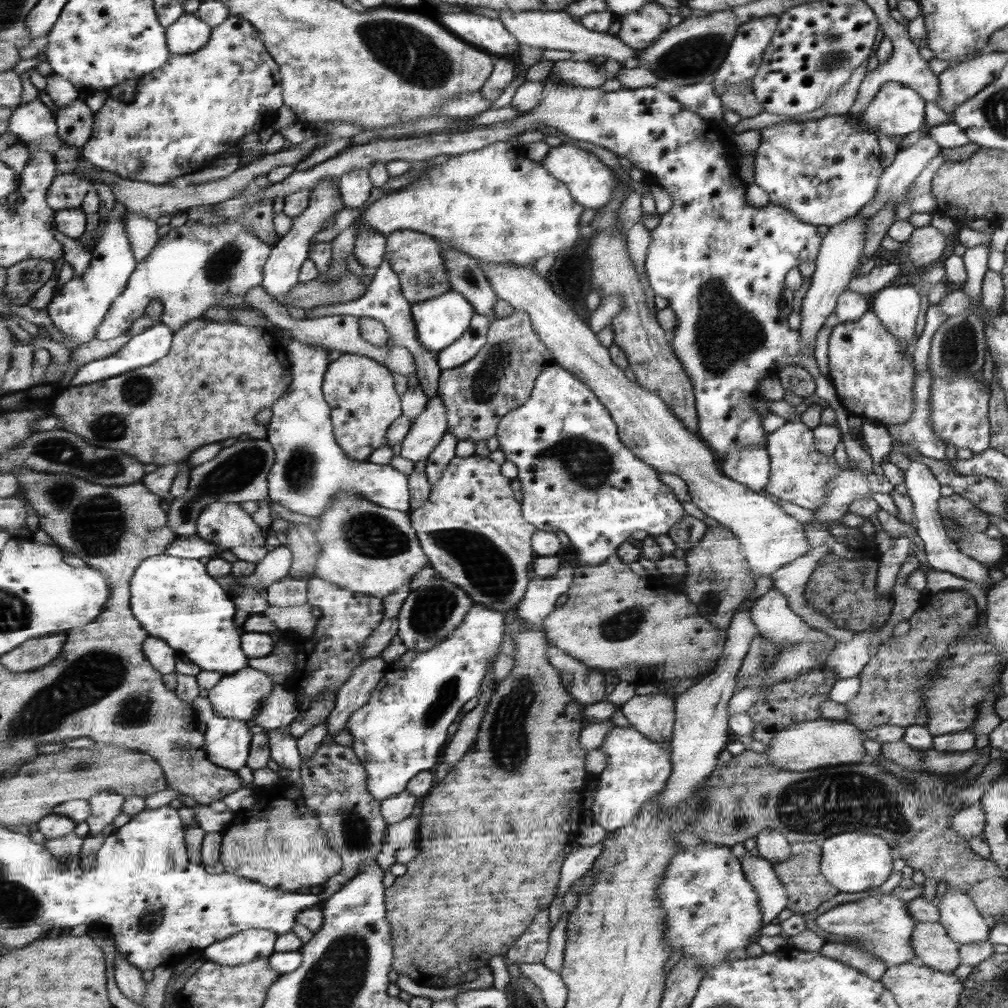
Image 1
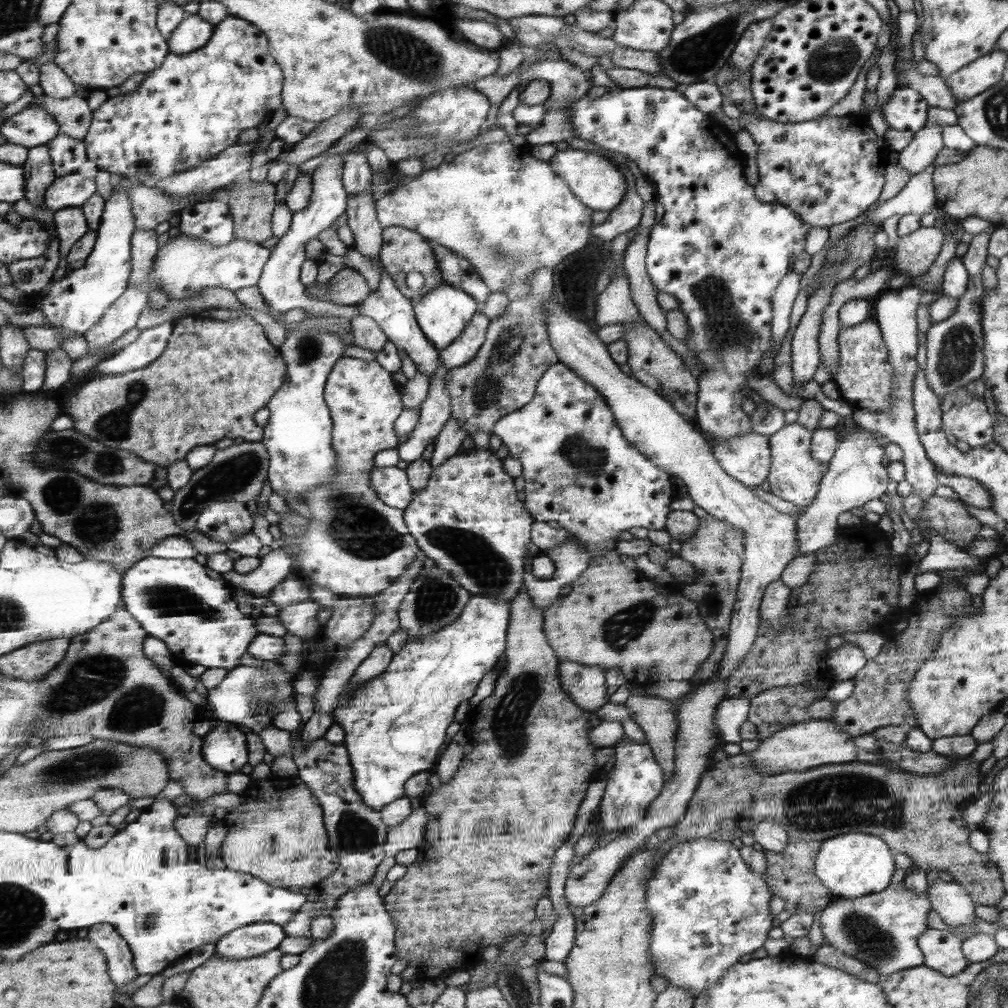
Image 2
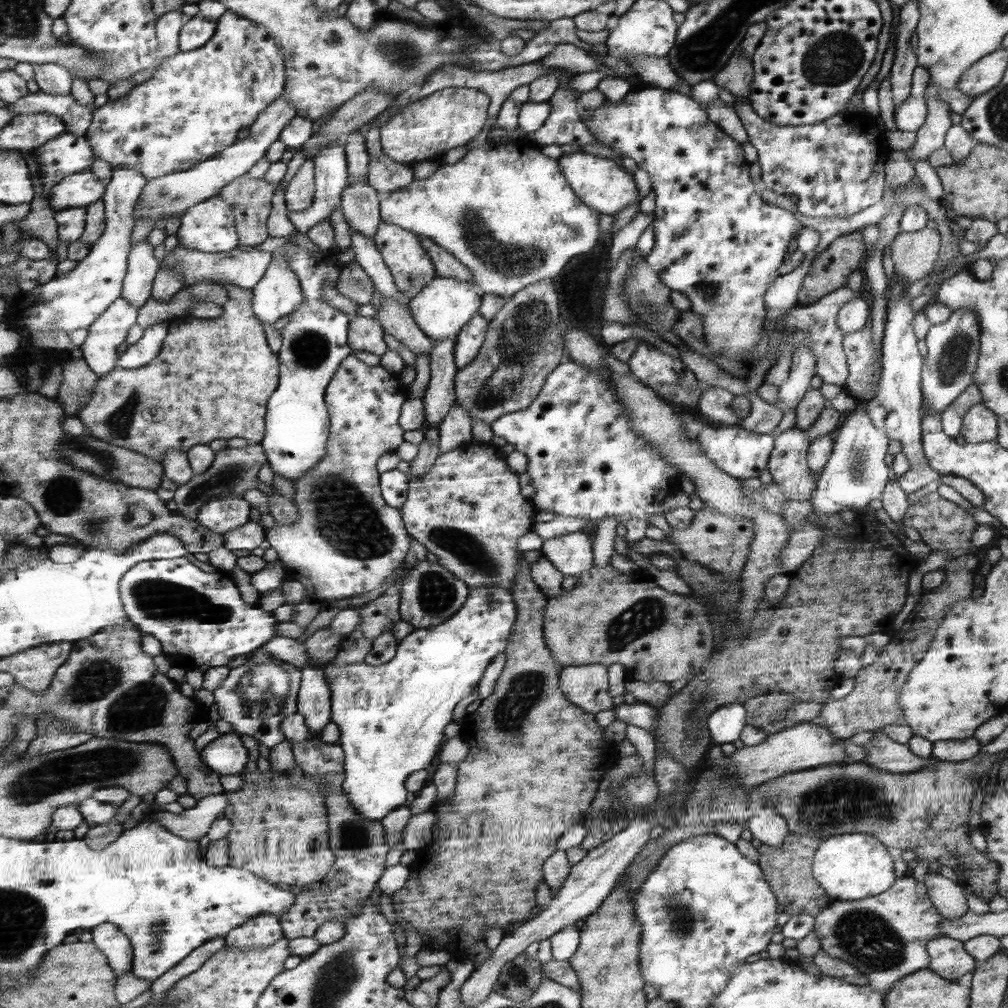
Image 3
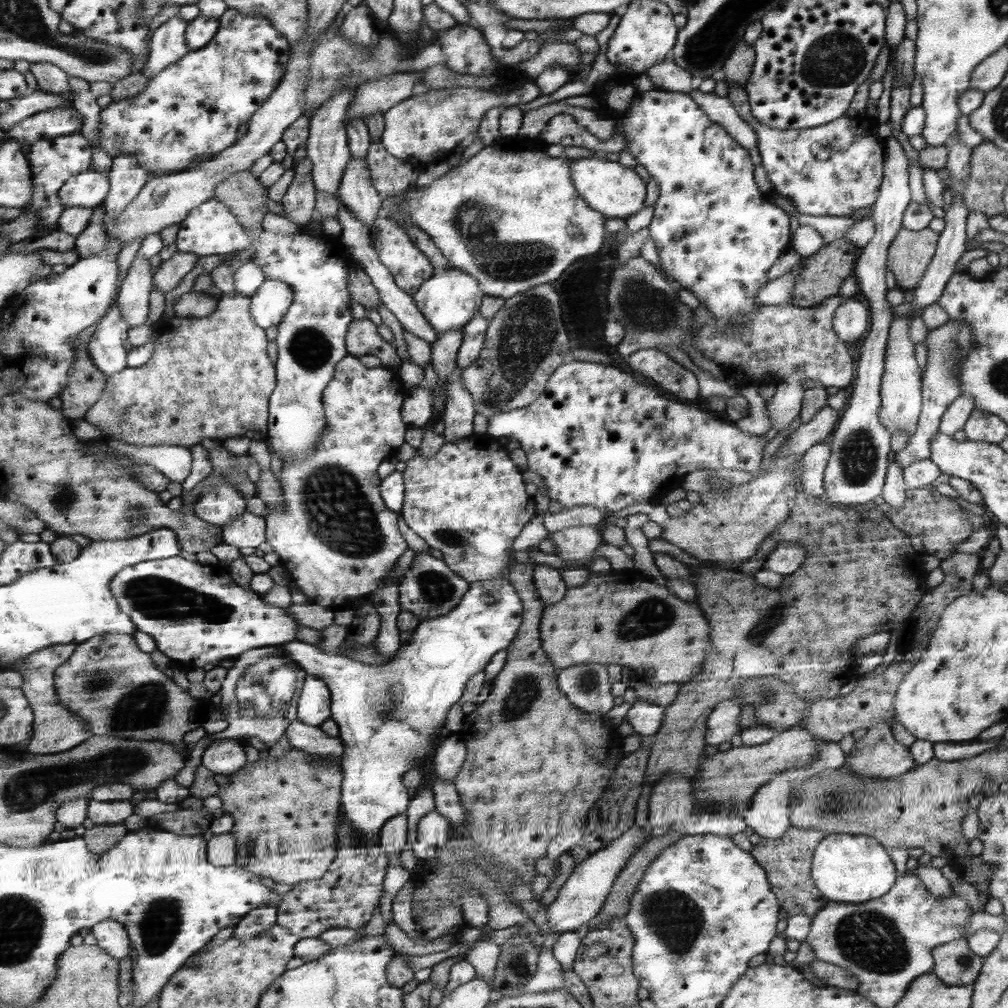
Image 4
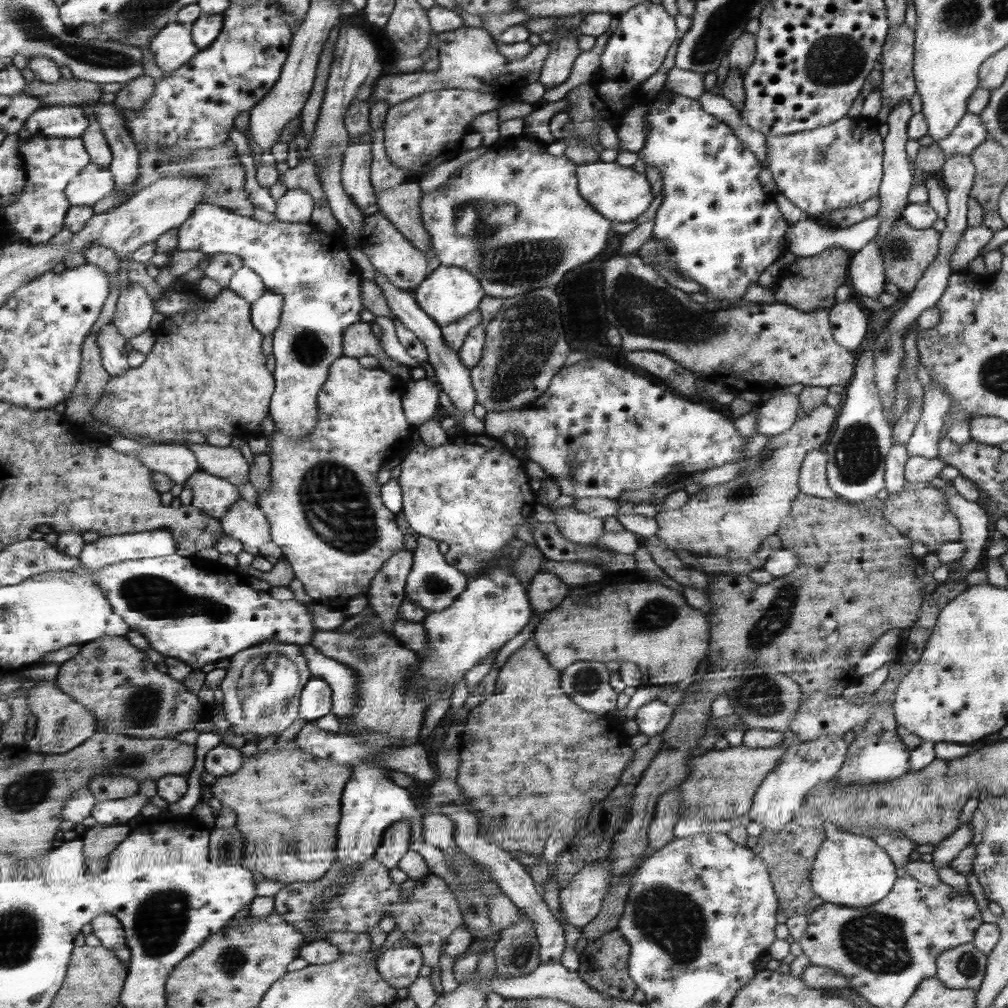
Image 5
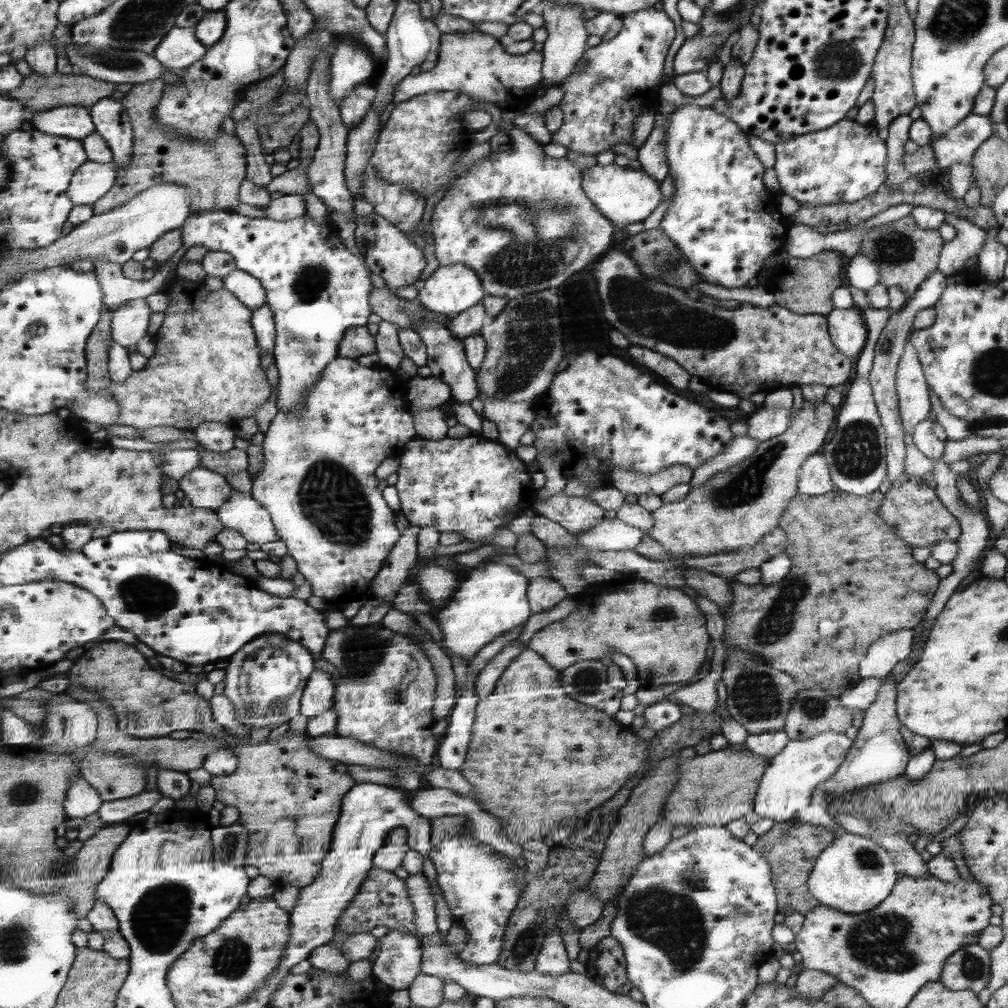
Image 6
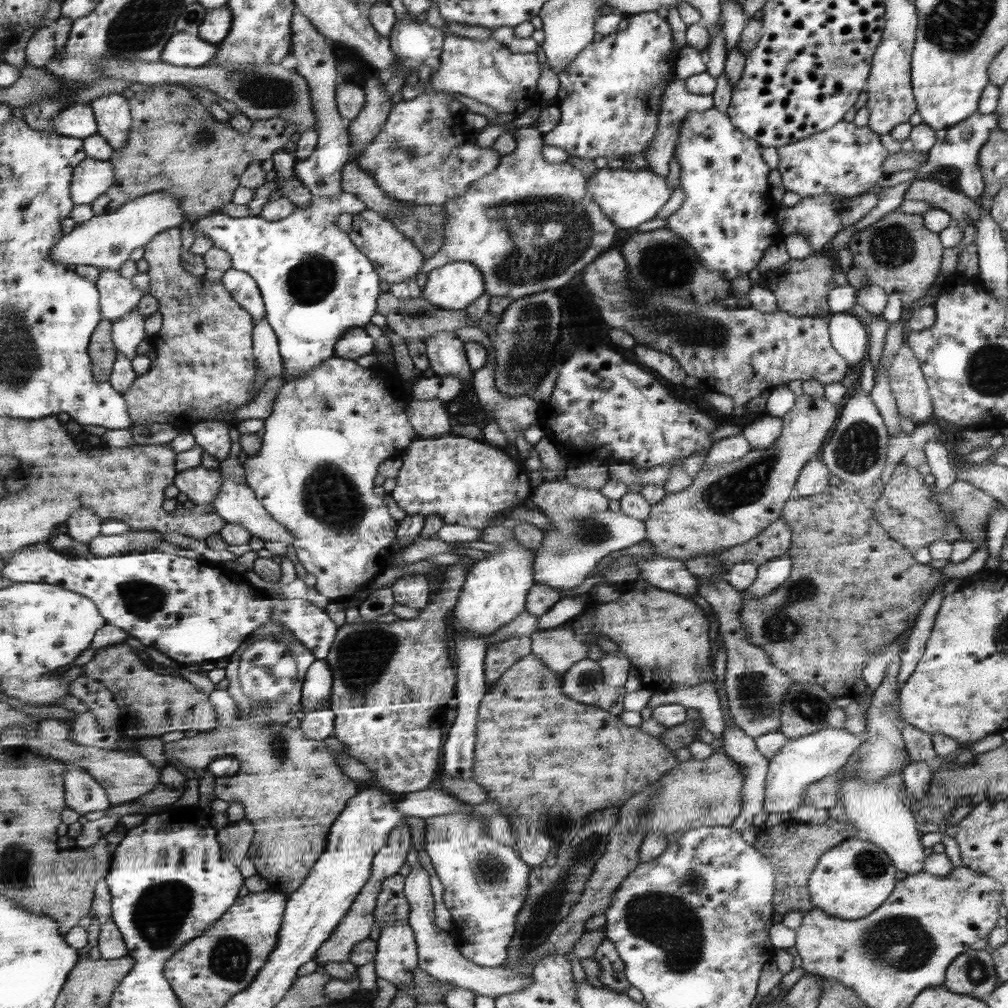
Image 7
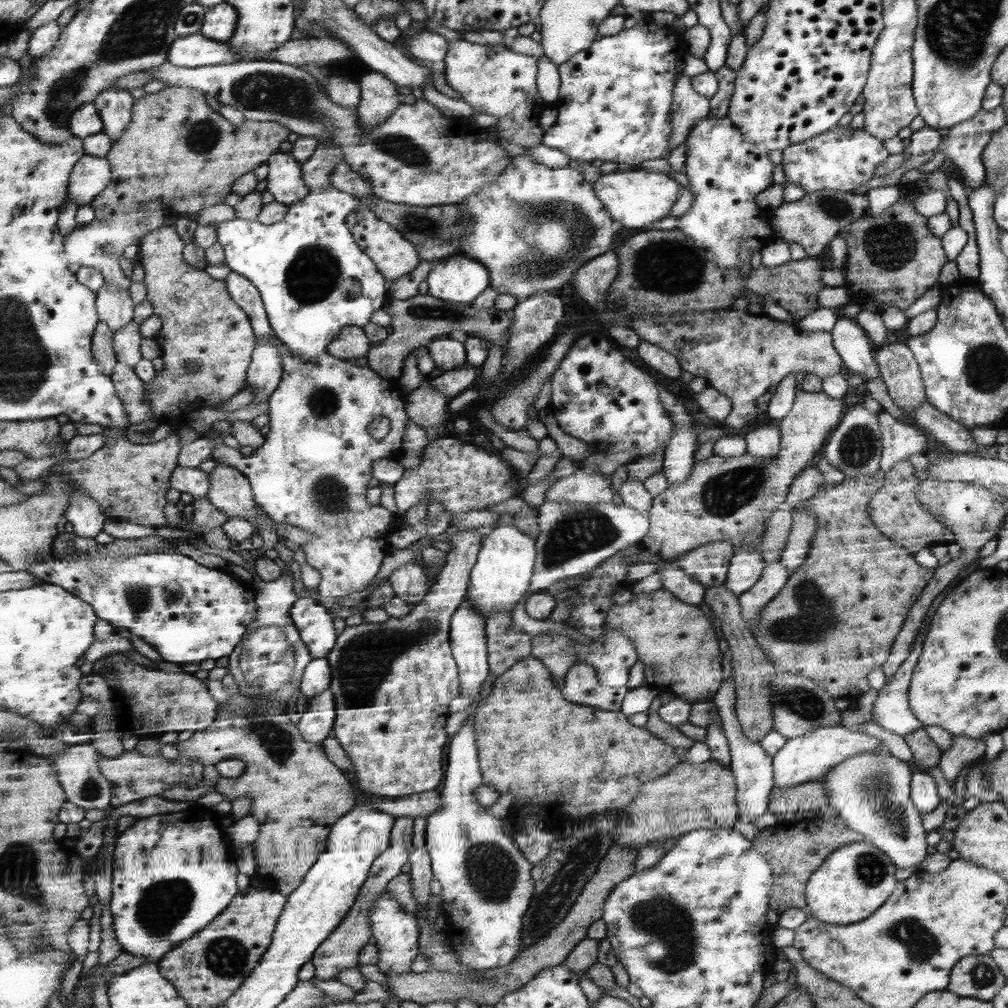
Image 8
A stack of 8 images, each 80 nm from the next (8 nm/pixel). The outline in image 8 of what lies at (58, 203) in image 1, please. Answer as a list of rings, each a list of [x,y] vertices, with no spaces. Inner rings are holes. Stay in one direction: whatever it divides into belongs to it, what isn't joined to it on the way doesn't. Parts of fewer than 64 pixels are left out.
[[[85,155],[75,166],[70,177],[69,193],[80,206],[91,205],[112,180],[112,166],[107,158]]]

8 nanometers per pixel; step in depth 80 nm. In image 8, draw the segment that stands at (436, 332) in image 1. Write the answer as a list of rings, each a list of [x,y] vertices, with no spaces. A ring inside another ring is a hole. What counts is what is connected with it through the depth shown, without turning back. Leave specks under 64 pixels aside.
[[[451,256],[432,266],[426,282],[427,294],[435,298],[472,304],[490,287],[490,270],[479,260]]]

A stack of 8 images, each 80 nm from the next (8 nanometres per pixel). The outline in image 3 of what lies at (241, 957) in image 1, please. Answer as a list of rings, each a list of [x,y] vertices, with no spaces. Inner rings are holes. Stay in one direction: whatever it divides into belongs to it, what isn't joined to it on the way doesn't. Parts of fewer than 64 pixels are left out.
[[[260,914],[238,926],[224,938],[227,947],[235,949],[263,949],[285,939],[281,921],[272,914]]]

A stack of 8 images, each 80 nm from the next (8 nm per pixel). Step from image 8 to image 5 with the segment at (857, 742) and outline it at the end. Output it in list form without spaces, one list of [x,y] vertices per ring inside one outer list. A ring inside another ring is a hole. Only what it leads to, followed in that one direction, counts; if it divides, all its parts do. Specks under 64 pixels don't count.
[[[820,737],[812,742],[789,744],[790,748],[780,758],[780,764],[758,786],[753,805],[748,813],[749,820],[759,824],[765,832],[779,832],[792,820],[792,813],[799,810],[805,800],[805,794],[821,781],[835,778],[843,764],[847,744],[842,739]]]

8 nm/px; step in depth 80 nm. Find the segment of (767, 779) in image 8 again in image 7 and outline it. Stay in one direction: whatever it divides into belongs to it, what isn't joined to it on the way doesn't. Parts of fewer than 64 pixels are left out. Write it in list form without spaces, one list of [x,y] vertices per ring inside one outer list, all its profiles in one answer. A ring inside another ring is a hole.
[[[733,718],[725,720],[722,733],[721,752],[732,758],[744,774],[744,786],[741,791],[741,813],[730,824],[731,830],[740,833],[751,826],[751,818],[763,812],[763,787],[768,760],[757,752],[753,739],[733,723]]]

